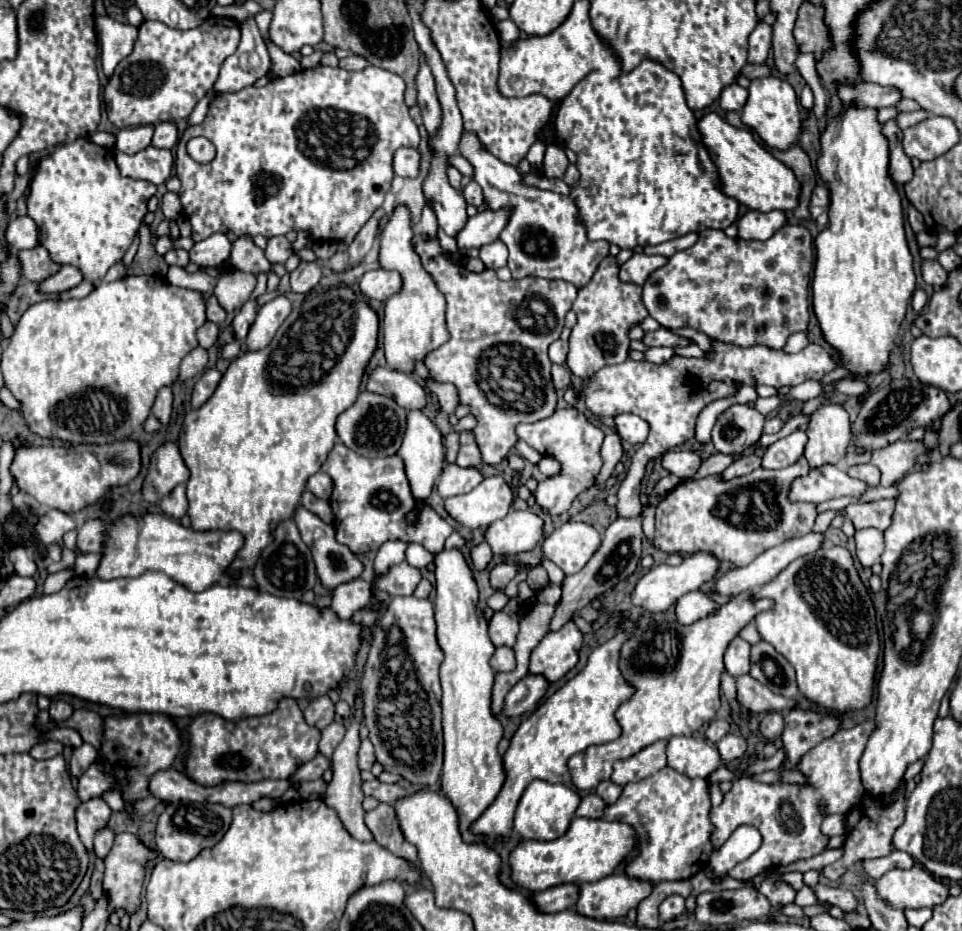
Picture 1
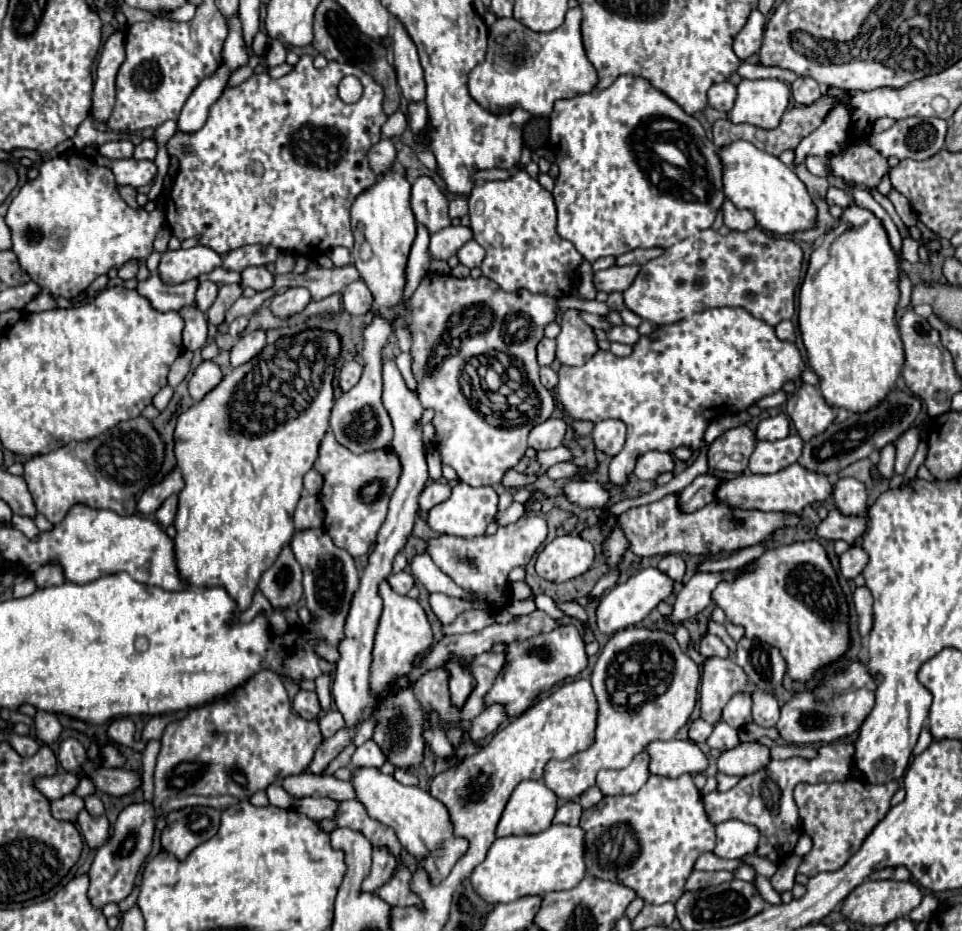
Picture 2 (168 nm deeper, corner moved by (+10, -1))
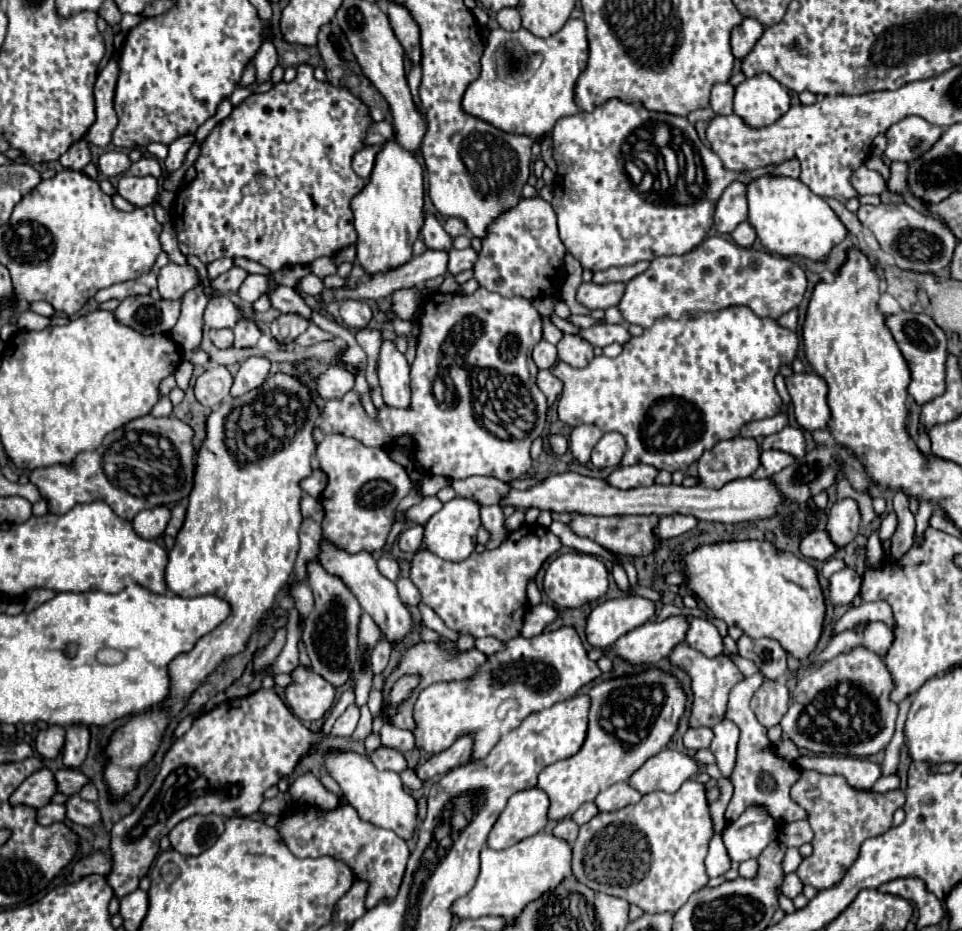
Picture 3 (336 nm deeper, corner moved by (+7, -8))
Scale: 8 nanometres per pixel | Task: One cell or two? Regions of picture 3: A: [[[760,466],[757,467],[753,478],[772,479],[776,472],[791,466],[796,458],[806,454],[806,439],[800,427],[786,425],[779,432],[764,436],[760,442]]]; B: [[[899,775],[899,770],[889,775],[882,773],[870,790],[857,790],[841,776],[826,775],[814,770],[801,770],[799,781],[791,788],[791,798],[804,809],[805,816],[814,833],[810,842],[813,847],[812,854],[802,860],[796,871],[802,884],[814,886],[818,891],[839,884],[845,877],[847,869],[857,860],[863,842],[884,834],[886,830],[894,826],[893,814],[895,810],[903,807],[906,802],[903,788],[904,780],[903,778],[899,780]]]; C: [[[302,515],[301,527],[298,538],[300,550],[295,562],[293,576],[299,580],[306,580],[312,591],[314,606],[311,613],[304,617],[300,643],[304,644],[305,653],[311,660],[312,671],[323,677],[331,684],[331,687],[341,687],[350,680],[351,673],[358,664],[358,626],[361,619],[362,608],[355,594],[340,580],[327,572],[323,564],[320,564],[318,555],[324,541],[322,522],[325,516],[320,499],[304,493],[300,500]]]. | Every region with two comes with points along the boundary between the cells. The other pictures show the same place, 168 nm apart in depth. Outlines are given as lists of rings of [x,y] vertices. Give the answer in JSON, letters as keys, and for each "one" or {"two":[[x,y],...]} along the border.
{"A":{"two":[[762,451],[775,448],[787,451],[795,458]]},"B":{"two":[[902,786],[883,792],[869,790]]},"C":{"two":[[317,558],[314,557],[305,565],[306,579]]}}

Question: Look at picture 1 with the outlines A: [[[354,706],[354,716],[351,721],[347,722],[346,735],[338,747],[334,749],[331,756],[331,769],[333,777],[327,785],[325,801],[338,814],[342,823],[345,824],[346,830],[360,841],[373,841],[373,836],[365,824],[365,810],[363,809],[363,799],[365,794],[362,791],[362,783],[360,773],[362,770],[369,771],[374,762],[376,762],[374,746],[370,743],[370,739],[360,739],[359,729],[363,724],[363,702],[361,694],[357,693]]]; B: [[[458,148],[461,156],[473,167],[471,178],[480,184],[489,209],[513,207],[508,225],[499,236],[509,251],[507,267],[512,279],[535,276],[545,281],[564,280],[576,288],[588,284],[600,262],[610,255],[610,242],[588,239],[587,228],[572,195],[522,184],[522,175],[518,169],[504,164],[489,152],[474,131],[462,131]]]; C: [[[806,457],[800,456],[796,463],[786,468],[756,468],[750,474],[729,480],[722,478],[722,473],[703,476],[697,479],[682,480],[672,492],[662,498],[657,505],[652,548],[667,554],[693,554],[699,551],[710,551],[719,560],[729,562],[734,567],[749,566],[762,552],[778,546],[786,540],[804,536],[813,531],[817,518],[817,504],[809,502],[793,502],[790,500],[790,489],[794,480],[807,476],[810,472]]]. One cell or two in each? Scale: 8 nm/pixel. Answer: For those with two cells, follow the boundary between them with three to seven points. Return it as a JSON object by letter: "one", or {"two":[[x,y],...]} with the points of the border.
{"A":{"two":[[361,740],[356,752],[357,767],[360,771]]},"B":"one","C":"one"}

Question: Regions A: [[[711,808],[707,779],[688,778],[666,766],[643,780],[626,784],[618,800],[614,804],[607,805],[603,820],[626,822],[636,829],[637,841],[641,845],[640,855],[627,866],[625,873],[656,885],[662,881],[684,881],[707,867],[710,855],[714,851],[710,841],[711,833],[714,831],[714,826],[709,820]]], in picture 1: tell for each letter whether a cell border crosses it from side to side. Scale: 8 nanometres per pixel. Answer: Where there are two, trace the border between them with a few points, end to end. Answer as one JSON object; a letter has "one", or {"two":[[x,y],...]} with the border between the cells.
{"A":"one"}

